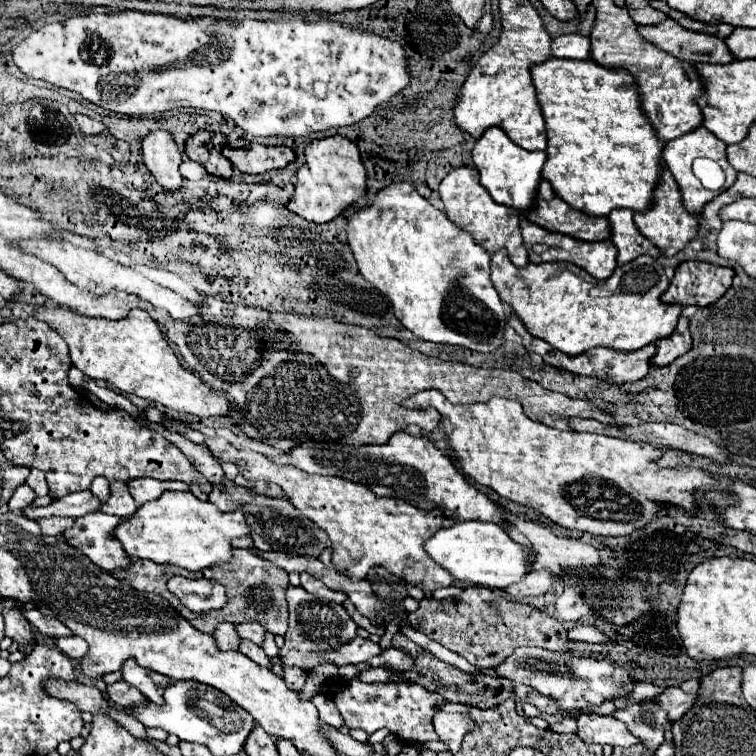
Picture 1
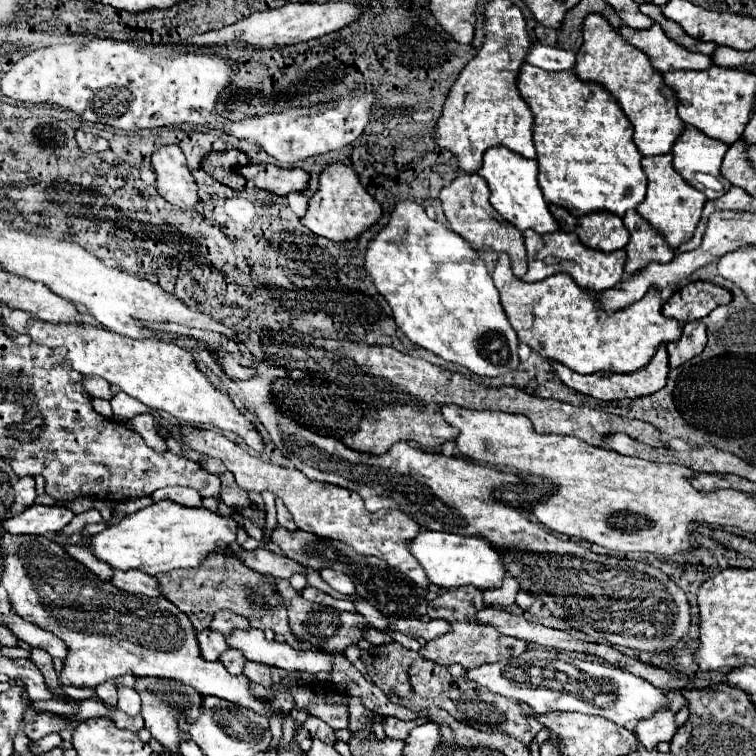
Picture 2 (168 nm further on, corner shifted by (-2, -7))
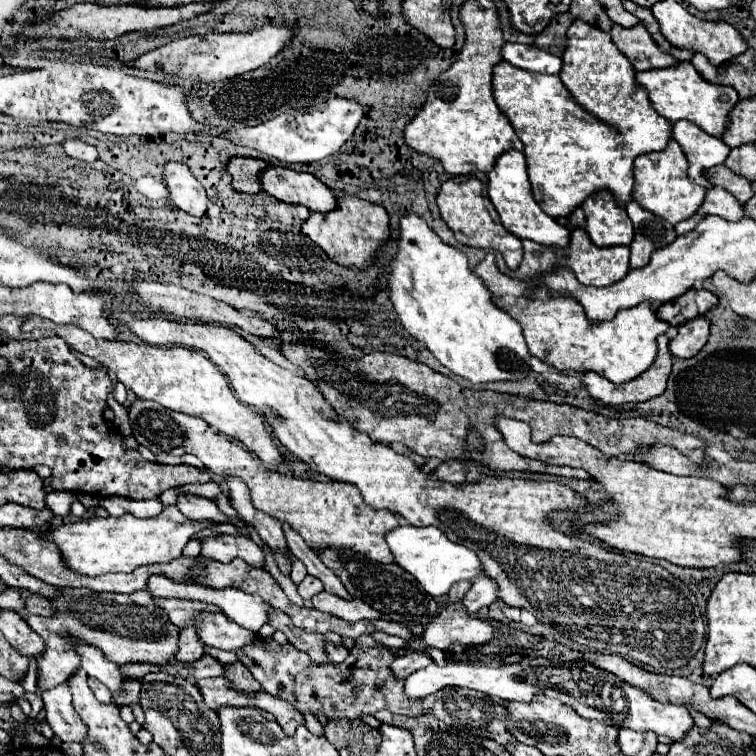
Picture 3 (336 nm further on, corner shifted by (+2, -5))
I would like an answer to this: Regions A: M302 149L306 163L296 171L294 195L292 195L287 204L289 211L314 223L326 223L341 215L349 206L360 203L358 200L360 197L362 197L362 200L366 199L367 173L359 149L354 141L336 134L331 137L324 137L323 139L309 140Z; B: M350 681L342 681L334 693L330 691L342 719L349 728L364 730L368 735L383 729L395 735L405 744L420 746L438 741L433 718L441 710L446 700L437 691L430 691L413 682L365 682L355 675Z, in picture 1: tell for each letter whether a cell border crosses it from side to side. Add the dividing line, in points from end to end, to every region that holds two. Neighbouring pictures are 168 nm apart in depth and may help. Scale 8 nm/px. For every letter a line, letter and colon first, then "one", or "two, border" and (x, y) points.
A: one
B: one

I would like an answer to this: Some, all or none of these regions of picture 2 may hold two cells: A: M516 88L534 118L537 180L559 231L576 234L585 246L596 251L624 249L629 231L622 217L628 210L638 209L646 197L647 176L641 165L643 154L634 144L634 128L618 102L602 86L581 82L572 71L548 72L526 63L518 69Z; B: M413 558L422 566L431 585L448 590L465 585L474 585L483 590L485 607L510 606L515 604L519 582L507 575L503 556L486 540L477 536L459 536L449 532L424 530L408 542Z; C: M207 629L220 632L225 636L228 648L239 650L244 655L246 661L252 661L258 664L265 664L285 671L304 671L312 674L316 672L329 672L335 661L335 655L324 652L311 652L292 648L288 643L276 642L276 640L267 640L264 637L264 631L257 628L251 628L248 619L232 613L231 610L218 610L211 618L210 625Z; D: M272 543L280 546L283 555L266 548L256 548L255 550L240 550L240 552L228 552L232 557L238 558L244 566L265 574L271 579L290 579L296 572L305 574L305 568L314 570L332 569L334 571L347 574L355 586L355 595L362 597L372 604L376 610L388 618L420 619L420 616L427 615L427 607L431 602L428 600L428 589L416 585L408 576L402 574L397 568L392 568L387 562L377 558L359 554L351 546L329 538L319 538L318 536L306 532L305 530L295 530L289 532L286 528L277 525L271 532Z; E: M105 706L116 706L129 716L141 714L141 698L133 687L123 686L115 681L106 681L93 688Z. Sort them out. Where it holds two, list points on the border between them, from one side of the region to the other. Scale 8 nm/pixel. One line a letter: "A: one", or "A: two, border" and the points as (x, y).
A: two, border (550, 206), (552, 204), (557, 205), (575, 216), (597, 210), (607, 210), (621, 217)
B: two, border (506, 574), (497, 587), (486, 588), (483, 591)
C: two, border (250, 627), (235, 628), (225, 637)
D: two, border (283, 555), (298, 561), (305, 567)
E: two, border (111, 681), (116, 690), (117, 706)

